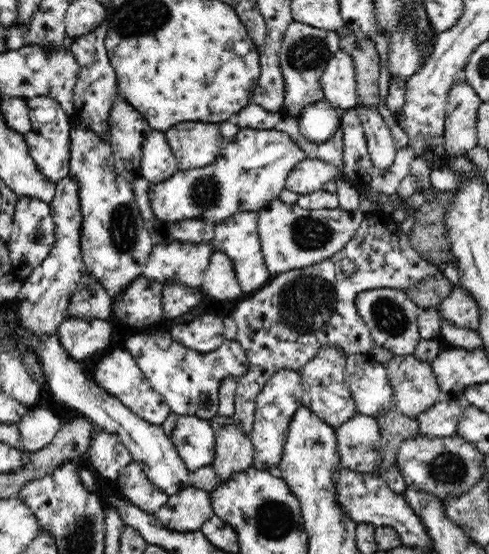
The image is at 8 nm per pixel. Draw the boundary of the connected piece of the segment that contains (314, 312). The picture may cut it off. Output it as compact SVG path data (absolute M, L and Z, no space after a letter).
M378 213L366 215L360 222L360 228L354 232L354 236L346 244L346 247L340 250L336 256L306 268L292 269L275 275L260 290L239 299L239 303L230 317L236 322L237 332L234 339L242 345L242 349L246 353L248 370L237 379L234 411L231 417L244 432L250 433L252 430L258 393L277 372L281 370L299 372L309 360L318 354L322 347L336 347L344 357L371 352L376 344L370 329L366 327L366 323L354 307L354 298L358 292L382 287L405 291L425 278L437 274L448 280L450 285L461 286L462 271L454 263L448 261L438 266L428 262L410 245L408 235L400 231L398 224L389 224L390 233L388 233L387 229L381 226L380 217L382 215Z

